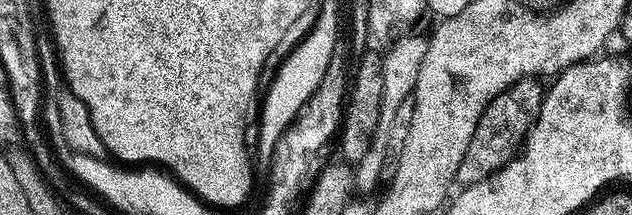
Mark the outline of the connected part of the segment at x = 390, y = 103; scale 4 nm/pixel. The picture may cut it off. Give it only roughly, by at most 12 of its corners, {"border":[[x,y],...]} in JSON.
{"border":[[398,36],[381,56],[383,102],[367,154],[361,194],[382,183],[391,126],[412,97],[429,41]]}

